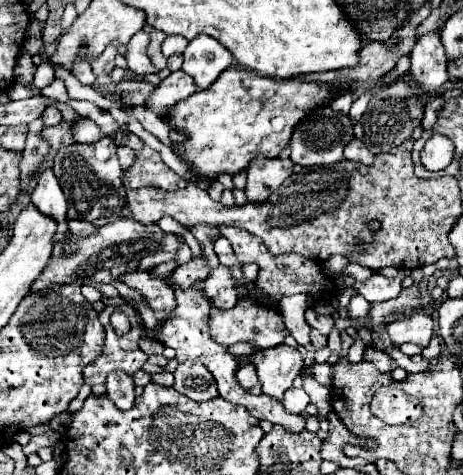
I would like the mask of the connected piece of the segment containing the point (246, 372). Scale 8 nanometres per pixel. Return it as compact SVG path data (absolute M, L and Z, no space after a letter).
M251 364L239 366L235 378L237 378L237 382L239 382L247 392L251 392L251 394L261 394L261 384L259 384L257 374L255 374L255 370L253 370Z

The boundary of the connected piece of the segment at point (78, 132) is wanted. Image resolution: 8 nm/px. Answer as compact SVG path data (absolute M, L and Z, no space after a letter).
M81 120L81 122L73 124L71 136L73 136L73 140L79 142L79 144L91 144L91 142L95 142L97 138L103 138L105 134L95 126L95 122L91 122L91 120Z

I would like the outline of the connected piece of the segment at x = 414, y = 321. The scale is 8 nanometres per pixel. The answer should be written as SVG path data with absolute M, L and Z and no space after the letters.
M421 312L393 320L389 324L389 336L391 336L393 344L413 342L421 348L427 348L431 334L433 334L433 320Z

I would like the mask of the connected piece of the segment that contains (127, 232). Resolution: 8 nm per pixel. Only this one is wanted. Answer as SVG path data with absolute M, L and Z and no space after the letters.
M117 218L101 228L93 236L75 238L67 236L65 240L57 242L53 248L53 258L45 268L45 274L37 278L33 290L43 290L51 284L71 284L75 280L87 280L97 270L109 270L115 264L129 264L131 260L141 260L143 256L155 252L177 252L181 248L181 238L177 234L163 232L159 224L141 224L133 218Z

